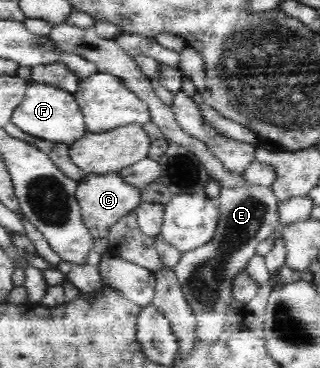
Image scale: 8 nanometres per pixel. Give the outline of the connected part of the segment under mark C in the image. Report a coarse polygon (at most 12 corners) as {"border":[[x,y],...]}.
{"border":[[118,173],[88,174],[75,193],[84,226],[106,238],[140,205]]}

